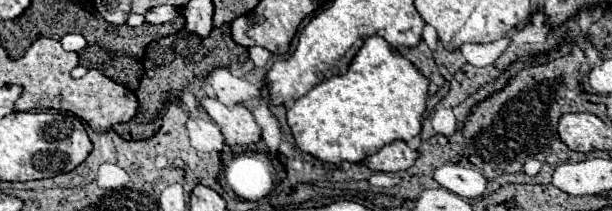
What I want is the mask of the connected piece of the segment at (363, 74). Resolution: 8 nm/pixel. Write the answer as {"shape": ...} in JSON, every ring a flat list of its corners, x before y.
{"shape":[[372,36,358,50,346,74,328,78,314,86,302,98,294,100,294,104,288,108,288,126,298,148,316,156,322,162,362,162,366,154,374,154,386,144,392,144,396,140,410,142,414,136,420,134,422,114,426,110,428,98,428,84,430,80,408,58,394,52,384,38]]}

